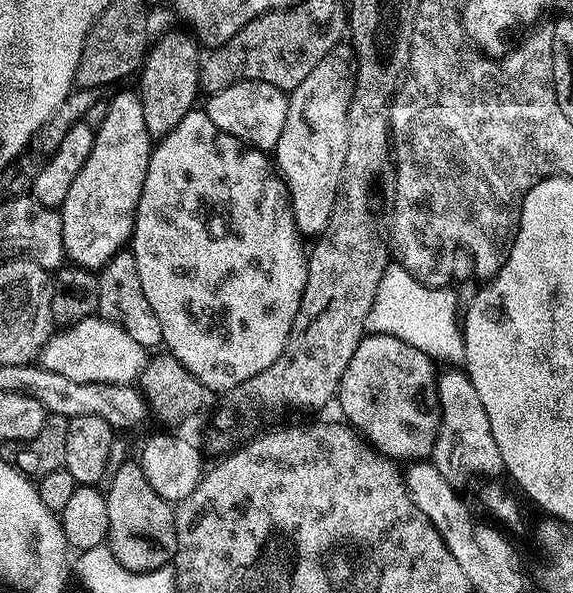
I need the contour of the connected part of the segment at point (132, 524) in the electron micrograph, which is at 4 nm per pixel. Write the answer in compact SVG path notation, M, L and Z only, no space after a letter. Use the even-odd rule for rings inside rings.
M131 460L117 466L110 471L109 481L105 486L109 504L106 546L111 549L113 556L117 556L122 566L137 574L160 570L162 566L171 566L179 550L172 503L157 496L155 489L149 485L149 480L145 480L145 472L140 468L138 461Z

